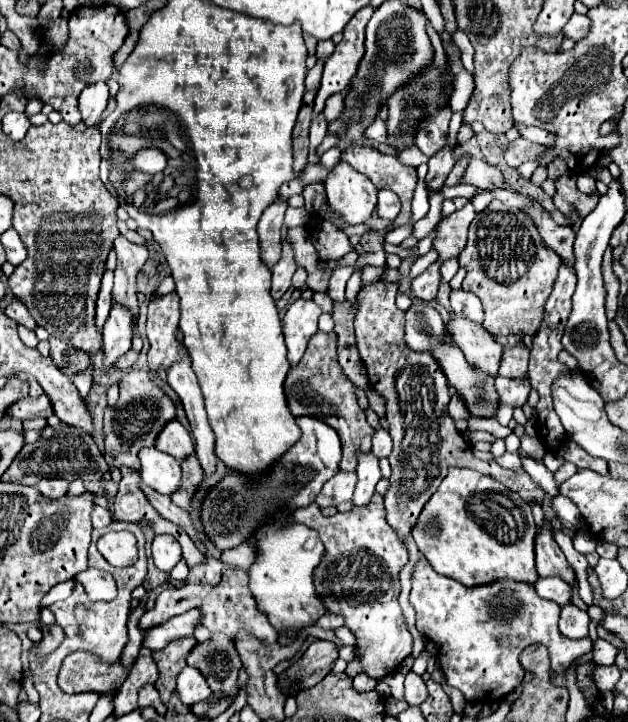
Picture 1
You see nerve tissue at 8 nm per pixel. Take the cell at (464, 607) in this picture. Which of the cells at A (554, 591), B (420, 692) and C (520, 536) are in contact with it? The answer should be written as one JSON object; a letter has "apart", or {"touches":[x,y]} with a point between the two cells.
{"A":{"touches":[545,597]},"B":"apart","C":{"touches":[472,585]}}

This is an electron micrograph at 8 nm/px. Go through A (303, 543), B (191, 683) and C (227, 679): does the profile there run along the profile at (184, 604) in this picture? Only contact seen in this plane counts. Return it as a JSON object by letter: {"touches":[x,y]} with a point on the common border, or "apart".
{"A":{"touches":[260,607]},"B":"apart","C":{"touches":[224,634]}}

